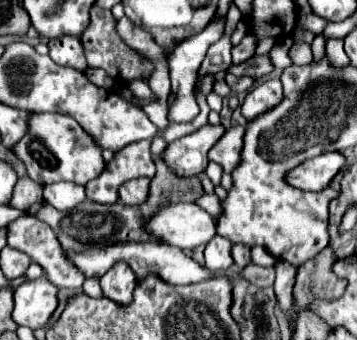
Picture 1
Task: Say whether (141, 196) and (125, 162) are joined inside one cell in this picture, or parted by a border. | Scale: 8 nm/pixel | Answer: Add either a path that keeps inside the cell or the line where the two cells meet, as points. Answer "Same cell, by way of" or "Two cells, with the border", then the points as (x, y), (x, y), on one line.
Two cells, with the border (119, 201), (119, 189), (127, 181), (137, 180), (139, 177), (151, 179)

